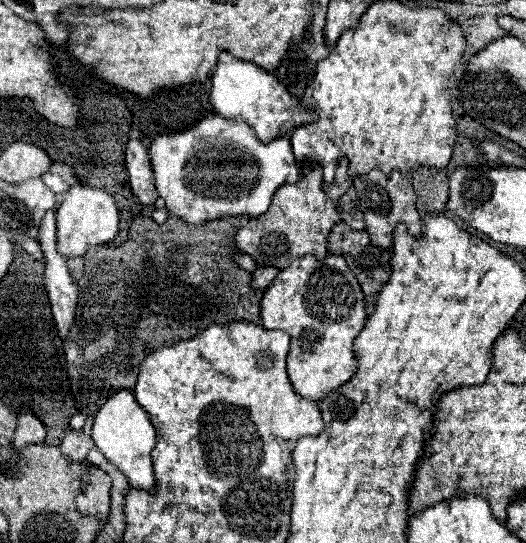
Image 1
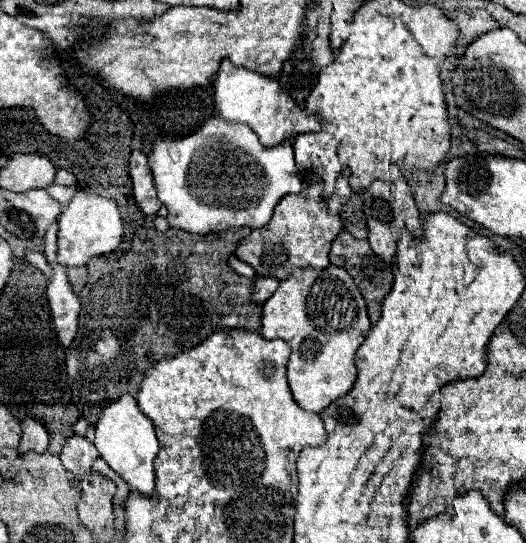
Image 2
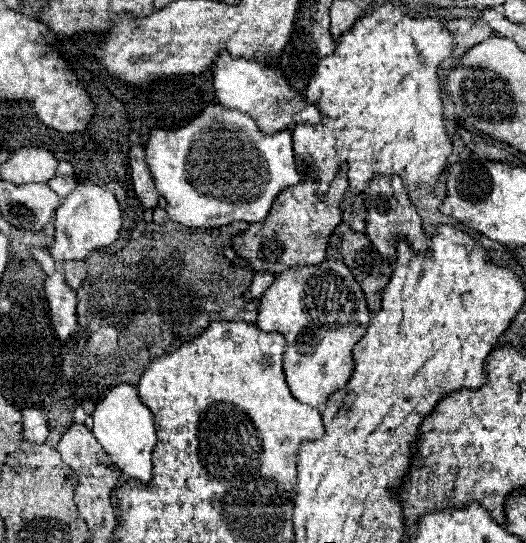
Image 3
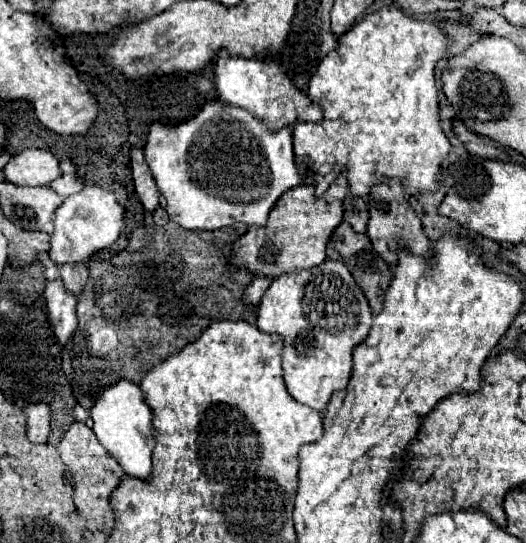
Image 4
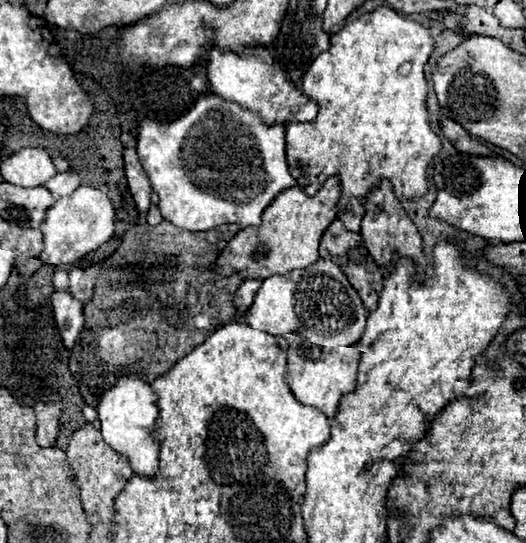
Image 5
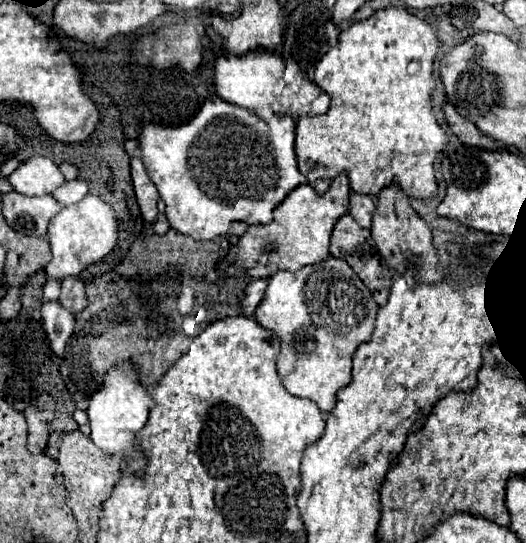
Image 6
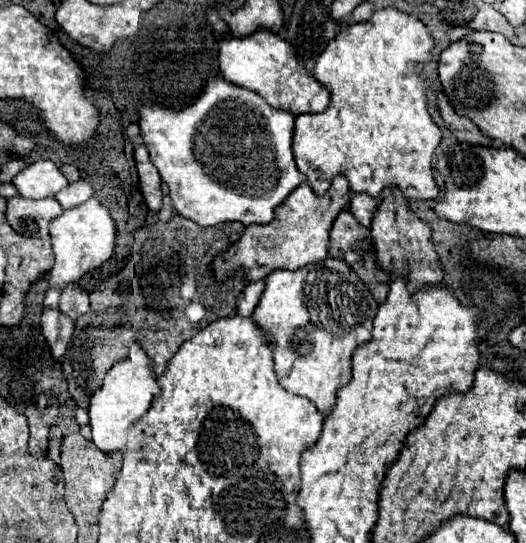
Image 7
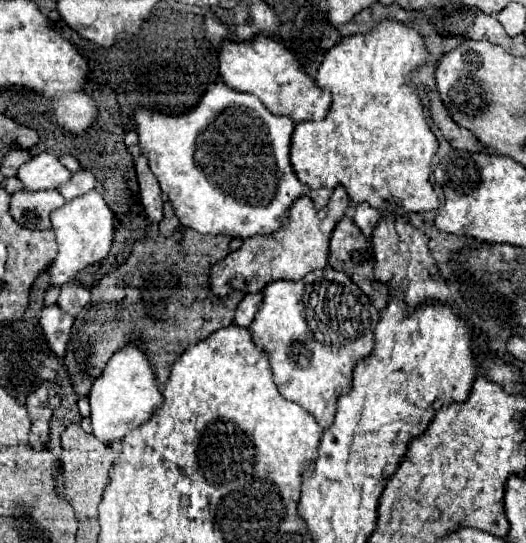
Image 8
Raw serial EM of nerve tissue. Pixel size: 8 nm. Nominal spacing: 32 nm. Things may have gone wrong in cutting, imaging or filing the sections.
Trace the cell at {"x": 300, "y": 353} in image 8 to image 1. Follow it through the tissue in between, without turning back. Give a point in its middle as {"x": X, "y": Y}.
{"x": 320, "y": 303}

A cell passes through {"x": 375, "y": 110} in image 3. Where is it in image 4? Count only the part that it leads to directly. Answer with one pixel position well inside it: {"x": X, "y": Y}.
{"x": 379, "y": 95}

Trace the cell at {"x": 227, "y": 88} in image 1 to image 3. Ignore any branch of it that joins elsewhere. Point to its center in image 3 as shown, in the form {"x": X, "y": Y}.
{"x": 247, "y": 86}

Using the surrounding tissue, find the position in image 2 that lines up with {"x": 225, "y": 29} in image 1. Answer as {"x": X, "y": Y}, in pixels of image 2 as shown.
{"x": 227, "y": 37}

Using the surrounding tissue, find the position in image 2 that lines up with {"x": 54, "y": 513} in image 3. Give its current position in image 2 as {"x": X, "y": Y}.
{"x": 56, "y": 521}

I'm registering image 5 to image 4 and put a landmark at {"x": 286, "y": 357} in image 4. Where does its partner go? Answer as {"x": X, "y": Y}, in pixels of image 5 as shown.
{"x": 294, "y": 359}

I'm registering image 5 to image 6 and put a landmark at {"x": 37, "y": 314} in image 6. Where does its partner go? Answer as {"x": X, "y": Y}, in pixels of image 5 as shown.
{"x": 47, "y": 310}

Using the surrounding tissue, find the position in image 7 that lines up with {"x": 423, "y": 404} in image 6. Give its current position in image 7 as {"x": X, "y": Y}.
{"x": 422, "y": 401}

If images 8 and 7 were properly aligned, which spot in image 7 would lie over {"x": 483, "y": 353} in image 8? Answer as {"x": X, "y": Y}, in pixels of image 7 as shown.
{"x": 484, "y": 344}

